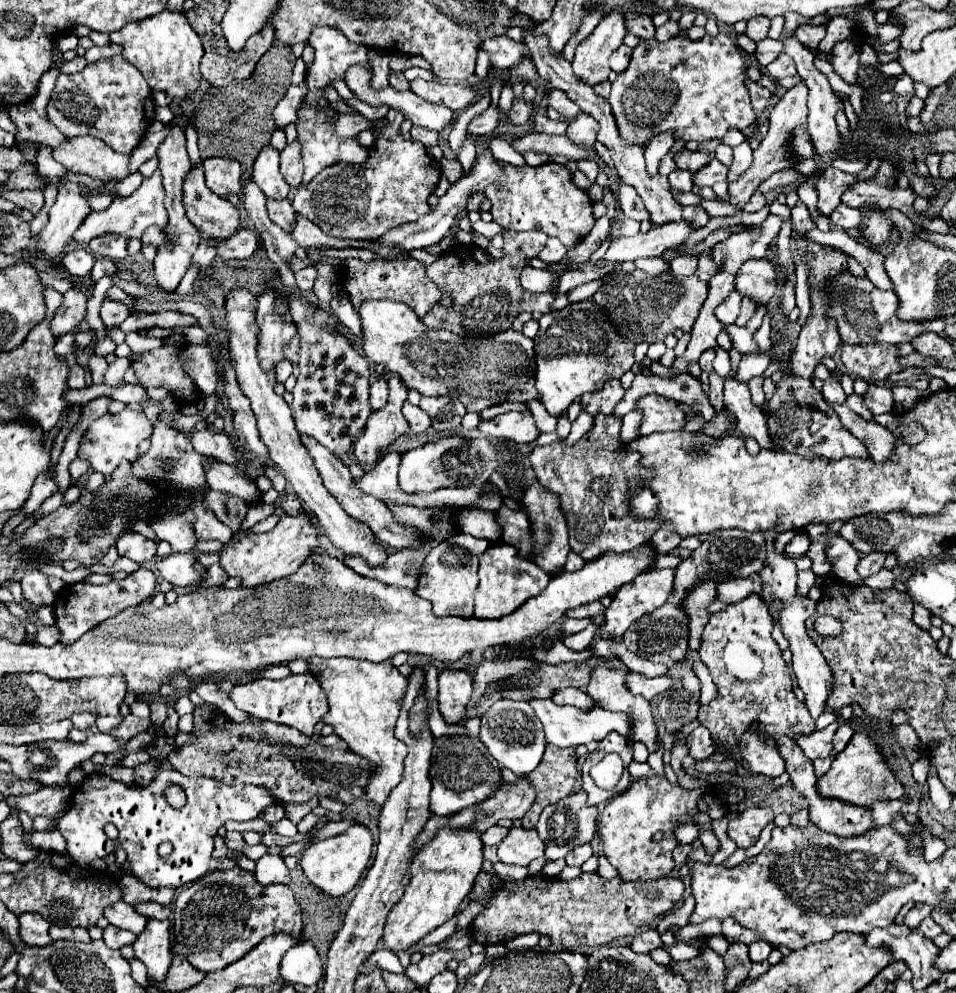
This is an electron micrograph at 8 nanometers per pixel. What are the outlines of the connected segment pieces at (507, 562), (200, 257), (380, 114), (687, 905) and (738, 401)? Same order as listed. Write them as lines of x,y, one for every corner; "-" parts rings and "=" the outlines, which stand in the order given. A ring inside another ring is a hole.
490,544
488,550
480,556
478,568
480,584
476,590
476,618
502,618
520,608
528,598
538,596
550,582
550,576
540,570
532,560
524,560
516,548
508,544
=
202,166
192,168
184,180
184,208
186,208
188,220
200,230
200,240
202,240
192,262
196,262
200,266
200,270
204,270
216,256
216,250
214,250
216,240
228,240
240,230
240,210
236,206
232,206
228,200
216,196
214,192
208,192
=
354,98
344,100
349,106
355,108
361,115
368,120
378,121
386,117
389,108
387,106
372,107
368,106
364,102
=
686,898
678,910
674,910
670,916
664,916
664,918
658,922
656,930
662,934
662,932
666,932
666,930
670,930
670,928
682,928
682,926
686,926
686,924
690,922
692,908
694,908
694,900
692,900
692,898
=
732,378
724,380
724,406
738,420
738,432
746,438
754,438
762,448
774,448
768,428
766,416
758,406
752,404
746,382
738,382

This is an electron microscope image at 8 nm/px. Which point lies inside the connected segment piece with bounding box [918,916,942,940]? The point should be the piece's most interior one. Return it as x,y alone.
929,928

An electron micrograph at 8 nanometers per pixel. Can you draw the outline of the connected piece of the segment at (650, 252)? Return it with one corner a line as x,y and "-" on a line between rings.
682,220
674,224
652,226
648,232
644,234
640,232
632,238
614,238
604,258
598,260
598,264
604,266
604,262
614,264
614,262
660,256
664,250
682,244
688,238
688,234
690,234
690,226

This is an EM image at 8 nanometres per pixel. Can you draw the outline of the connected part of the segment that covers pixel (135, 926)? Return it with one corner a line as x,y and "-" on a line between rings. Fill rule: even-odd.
116,902
112,906
108,906
104,910
104,918
112,924
112,926
118,926
118,928
124,928
124,930
130,930
134,934
140,934
148,922
146,916
138,914
130,904
126,902

